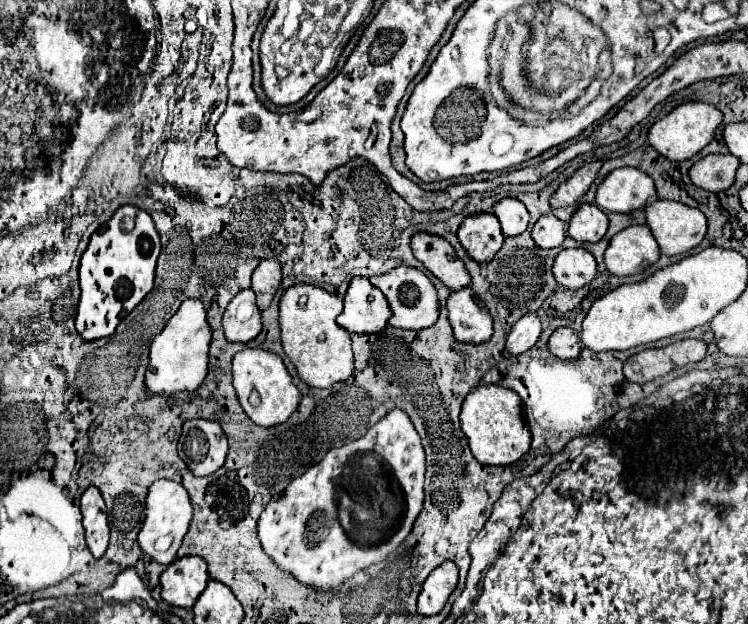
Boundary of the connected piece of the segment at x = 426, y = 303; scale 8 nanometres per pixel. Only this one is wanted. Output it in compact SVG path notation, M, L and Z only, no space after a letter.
M397 266L381 276L371 276L369 282L373 286L377 286L389 302L389 308L393 312L389 318L389 326L405 328L405 330L421 330L421 328L429 328L435 324L435 320L439 316L437 292L421 270L411 268L411 266Z

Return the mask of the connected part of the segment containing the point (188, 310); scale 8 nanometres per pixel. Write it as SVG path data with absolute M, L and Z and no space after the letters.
M185 300L169 318L165 328L153 338L149 348L149 366L145 386L151 394L177 394L181 390L197 390L207 376L207 354L211 328L205 320L205 308L199 300Z

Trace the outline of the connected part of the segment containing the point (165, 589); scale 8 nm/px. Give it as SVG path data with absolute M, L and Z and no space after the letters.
M183 556L165 568L159 578L161 598L173 606L191 608L209 582L207 564L199 556Z

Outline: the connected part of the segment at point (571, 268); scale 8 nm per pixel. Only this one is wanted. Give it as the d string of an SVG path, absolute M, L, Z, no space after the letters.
M565 248L557 254L553 264L553 276L559 286L567 290L579 290L587 286L597 274L597 264L591 252L585 248Z

